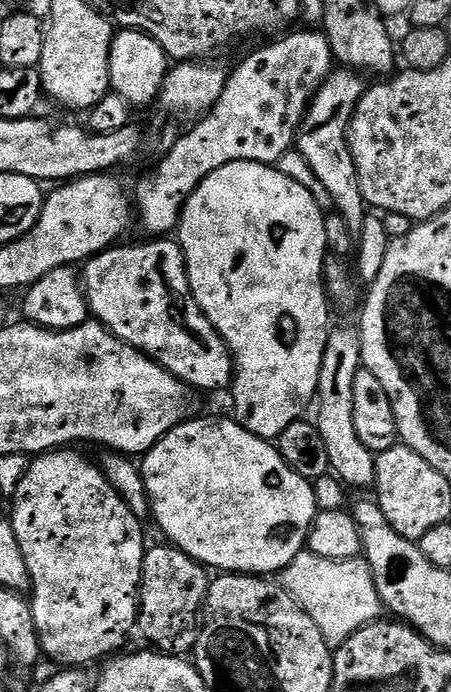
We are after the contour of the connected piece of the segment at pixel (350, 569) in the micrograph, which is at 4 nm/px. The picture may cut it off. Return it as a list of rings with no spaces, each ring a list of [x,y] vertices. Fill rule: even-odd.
[[[305,550],[299,552],[294,558],[294,562],[290,562],[282,569],[278,580],[294,598],[294,602],[298,602],[298,606],[302,606],[302,610],[306,610],[306,614],[310,614],[310,618],[314,618],[314,626],[318,626],[318,630],[322,630],[322,638],[326,638],[328,647],[333,650],[340,648],[342,642],[346,642],[346,638],[350,638],[350,634],[362,630],[362,626],[373,624],[376,620],[381,619],[382,613],[385,611],[384,603],[380,601],[378,594],[378,586],[374,586],[374,574],[370,570],[367,560],[363,558],[331,560]]]

